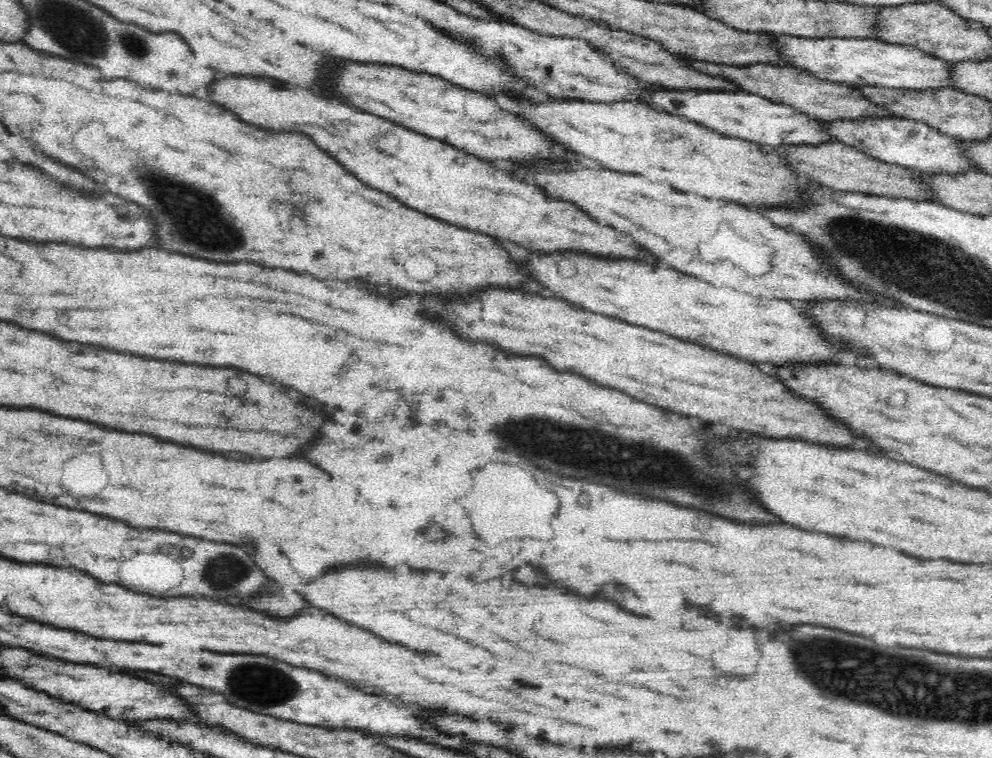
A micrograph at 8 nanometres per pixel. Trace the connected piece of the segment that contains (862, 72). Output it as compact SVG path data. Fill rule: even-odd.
M776 35L776 47L782 49L786 59L794 61L794 68L806 69L818 78L830 79L858 87L876 86L902 90L940 90L954 87L954 65L948 59L928 54L928 51L916 46L904 46L884 40L855 40L855 38L819 38L804 39Z

